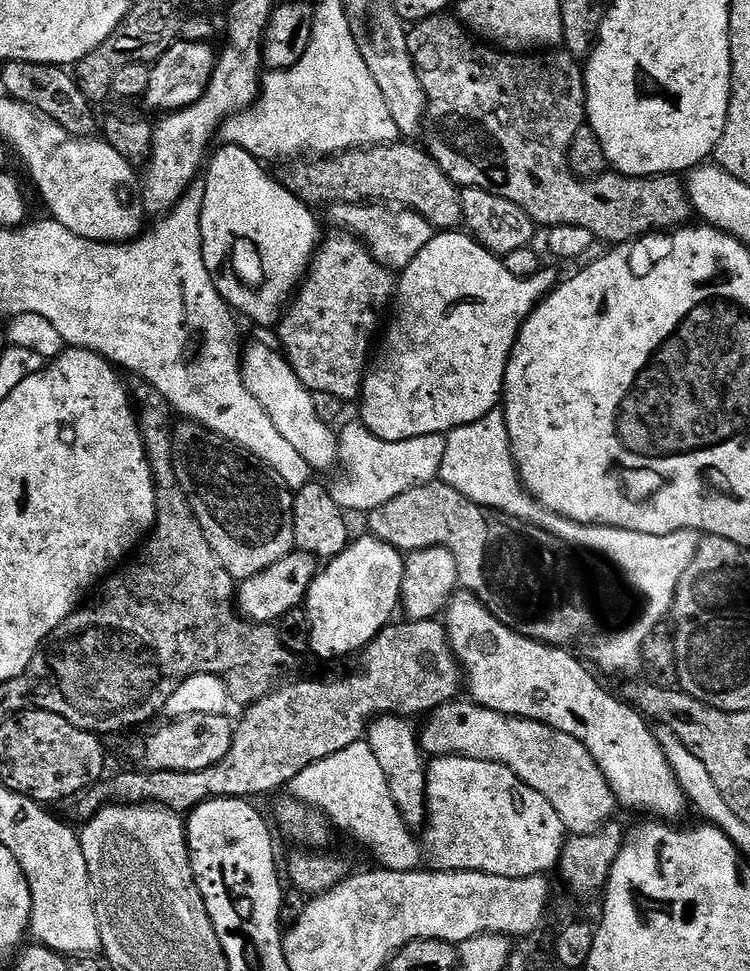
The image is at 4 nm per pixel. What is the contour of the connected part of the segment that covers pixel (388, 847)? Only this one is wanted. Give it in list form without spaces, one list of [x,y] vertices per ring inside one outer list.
[[[366,740],[352,743],[330,758],[312,763],[291,780],[288,790],[293,799],[317,808],[338,830],[350,832],[360,839],[372,850],[385,871],[411,872],[421,867],[422,848],[394,805],[382,766]]]

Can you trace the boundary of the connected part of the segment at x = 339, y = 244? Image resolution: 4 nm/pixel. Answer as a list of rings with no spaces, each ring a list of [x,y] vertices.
[[[332,230],[329,233],[329,236],[327,233],[321,239],[294,299],[278,321],[278,344],[294,374],[309,392],[332,394],[343,402],[356,402],[359,401],[364,374],[370,363],[370,353],[377,339],[376,327],[380,324],[380,315],[383,314],[384,307],[386,312],[393,303],[397,281],[394,279],[393,269],[383,268],[372,257],[367,246],[351,232]]]

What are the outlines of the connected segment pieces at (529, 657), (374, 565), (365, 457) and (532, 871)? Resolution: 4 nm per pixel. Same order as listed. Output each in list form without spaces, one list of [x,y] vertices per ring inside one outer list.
[[[463,590],[457,591],[453,596],[451,604],[446,609],[446,627],[448,630],[448,641],[452,647],[453,654],[456,655],[457,660],[460,662],[460,666],[463,675],[466,677],[466,692],[469,692],[471,699],[475,703],[480,704],[484,708],[489,708],[495,712],[501,712],[507,716],[521,716],[527,720],[537,720],[542,722],[546,726],[550,726],[554,730],[562,730],[562,734],[570,734],[570,738],[578,738],[578,742],[582,742],[582,746],[586,746],[586,750],[590,750],[590,754],[594,758],[594,762],[598,762],[598,770],[602,770],[602,774],[606,778],[606,782],[610,786],[612,793],[616,795],[617,805],[621,809],[633,808],[636,812],[649,812],[649,817],[659,818],[664,822],[676,822],[680,815],[683,814],[684,808],[686,809],[686,797],[684,791],[680,788],[678,778],[674,774],[674,770],[668,764],[666,754],[662,750],[660,743],[656,740],[655,731],[650,727],[649,721],[645,717],[641,716],[631,703],[625,702],[624,704],[620,700],[615,700],[590,673],[584,669],[584,664],[580,660],[575,660],[570,653],[564,648],[556,648],[555,643],[543,644],[540,640],[531,640],[529,636],[523,636],[516,629],[508,627],[504,621],[497,618],[494,612],[488,609],[488,606],[481,602],[472,593]]]
[[[364,534],[361,540],[353,539],[342,554],[327,561],[312,580],[306,601],[311,655],[324,660],[340,660],[351,652],[359,653],[383,628],[393,623],[392,616],[401,607],[400,591],[404,577],[404,556],[394,546],[382,542],[377,536]]]
[[[354,420],[354,422],[348,423],[338,434],[338,462],[340,466],[343,466],[345,476],[334,486],[331,485],[330,491],[334,502],[339,504],[340,508],[346,512],[367,514],[378,506],[385,505],[386,502],[397,497],[398,494],[404,494],[406,490],[413,489],[414,486],[429,484],[430,481],[439,477],[446,440],[447,437],[443,433],[436,433],[404,439],[402,442],[386,442],[371,435],[363,421]]]
[[[469,756],[435,757],[426,768],[428,818],[422,835],[427,864],[439,872],[485,872],[502,878],[526,878],[551,873],[559,865],[566,829],[558,810],[538,790],[526,786],[506,766]]]

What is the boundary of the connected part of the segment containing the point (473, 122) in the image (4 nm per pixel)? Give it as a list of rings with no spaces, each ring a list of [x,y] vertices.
[[[452,14],[427,16],[419,21],[409,31],[408,45],[418,82],[422,82],[422,90],[428,99],[423,143],[442,174],[450,177],[457,188],[485,188],[488,192],[496,192],[526,210],[537,226],[545,229],[563,224],[583,226],[596,236],[597,241],[605,240],[608,246],[631,244],[641,236],[664,234],[693,219],[686,184],[679,175],[626,177],[605,174],[599,180],[578,180],[569,170],[571,139],[586,123],[584,68],[577,57],[566,50],[505,54],[473,38],[455,15],[448,15]]]

